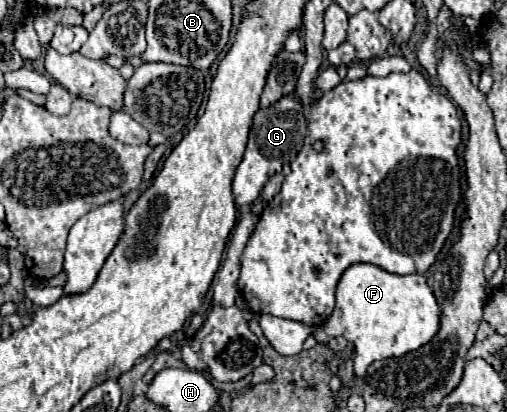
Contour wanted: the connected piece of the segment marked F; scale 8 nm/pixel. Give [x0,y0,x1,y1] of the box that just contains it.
[322,264,440,376]

